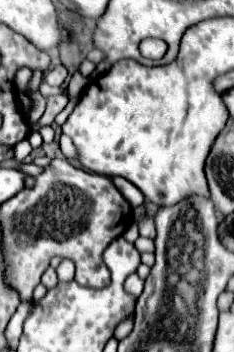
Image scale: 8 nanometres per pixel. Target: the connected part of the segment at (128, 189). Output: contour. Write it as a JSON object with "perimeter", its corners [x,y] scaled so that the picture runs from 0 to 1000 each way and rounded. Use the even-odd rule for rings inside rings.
{"perimeter":[[[470,506],[470,511],[487,517],[487,528],[504,528],[504,540],[513,540],[521,557],[564,580],[564,591],[615,580],[615,557],[607,557],[607,545],[598,545],[564,517],[547,517],[538,506]]]}

